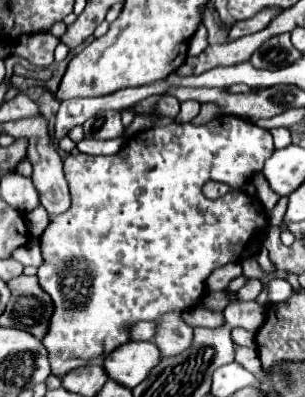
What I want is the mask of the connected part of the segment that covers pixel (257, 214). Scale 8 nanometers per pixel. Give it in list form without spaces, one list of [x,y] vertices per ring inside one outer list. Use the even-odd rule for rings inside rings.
[[[219,116],[203,126],[193,126],[193,124],[169,124],[169,126],[159,126],[159,128],[149,128],[145,132],[139,132],[135,136],[131,136],[127,140],[127,144],[113,156],[89,156],[89,154],[69,154],[65,158],[65,178],[69,182],[69,190],[71,190],[71,208],[65,214],[59,214],[51,220],[51,224],[47,226],[47,230],[41,236],[41,252],[43,252],[43,266],[39,268],[37,276],[39,276],[39,284],[43,286],[43,290],[47,290],[47,294],[53,298],[55,304],[55,312],[51,316],[51,326],[47,336],[43,338],[43,344],[49,350],[49,362],[51,362],[51,372],[57,376],[67,374],[71,368],[79,368],[81,364],[101,364],[105,354],[115,350],[117,346],[121,346],[123,342],[129,340],[127,334],[127,326],[139,320],[155,320],[157,316],[171,312],[171,310],[191,310],[195,306],[195,302],[205,294],[205,280],[211,274],[211,270],[225,266],[227,262],[241,262],[243,258],[247,258],[249,254],[253,254],[253,244],[255,244],[255,252],[259,250],[265,232],[267,232],[267,218],[265,218],[265,210],[263,206],[259,206],[259,202],[255,204],[255,200],[243,192],[243,185],[250,181],[253,174],[263,170],[263,162],[273,154],[273,136],[269,130],[259,128],[257,124],[251,124],[243,118],[235,118],[235,116]],[[213,180],[223,182],[231,187],[231,192],[225,194],[223,198],[217,200],[207,200],[201,194],[201,186]]]

